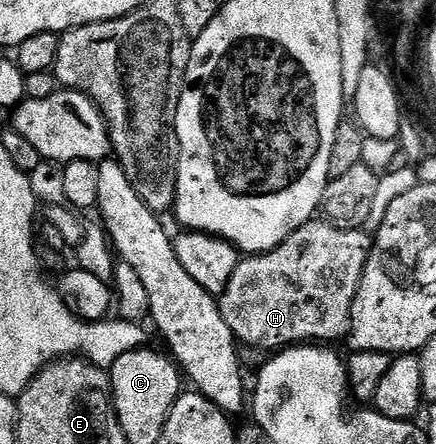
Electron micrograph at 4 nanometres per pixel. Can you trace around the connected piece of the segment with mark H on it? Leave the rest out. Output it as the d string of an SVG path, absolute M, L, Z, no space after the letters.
M310 221L295 229L275 249L262 255L245 255L231 273L227 289L220 295L223 321L231 329L238 344L262 347L265 353L294 345L309 345L316 341L321 345L332 344L332 339L344 340L349 334L351 305L363 277L365 263L369 259L371 235L368 230L344 231L327 221Z

